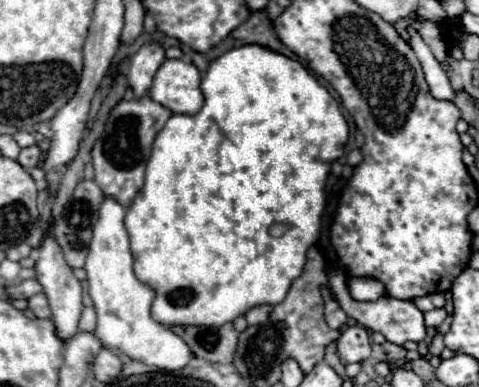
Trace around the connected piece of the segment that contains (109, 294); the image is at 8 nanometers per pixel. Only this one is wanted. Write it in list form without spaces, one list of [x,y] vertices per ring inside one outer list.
[[[107,197],[103,207],[99,207],[99,223],[93,227],[85,271],[89,281],[89,295],[97,311],[95,335],[107,349],[117,351],[123,357],[153,365],[159,371],[181,371],[193,359],[193,351],[179,335],[151,317],[149,309],[155,299],[155,291],[141,283],[133,273],[133,255],[129,249],[129,235],[125,231],[123,217],[125,207]]]

